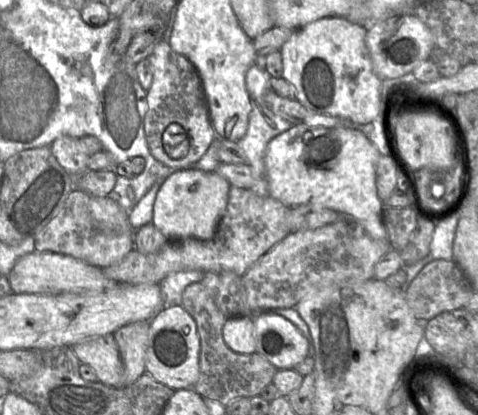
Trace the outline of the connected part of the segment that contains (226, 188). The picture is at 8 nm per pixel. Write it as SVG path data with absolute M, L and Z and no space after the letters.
M196 168L175 171L161 184L153 208L153 225L168 240L210 240L225 213L231 184L216 172Z

